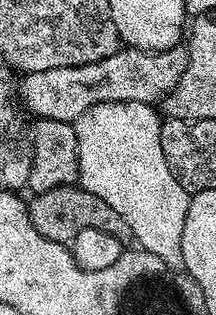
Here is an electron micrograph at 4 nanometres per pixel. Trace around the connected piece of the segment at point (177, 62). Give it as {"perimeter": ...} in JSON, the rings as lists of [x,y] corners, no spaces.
{"perimeter":[[[177,44],[163,52],[151,50],[134,50],[121,48],[114,56],[106,60],[98,60],[90,68],[92,78],[86,76],[80,68],[73,69],[70,80],[80,84],[80,90],[92,94],[92,103],[98,102],[146,102],[156,104],[170,91],[175,89],[176,82],[184,71],[186,50],[183,45]]]}

